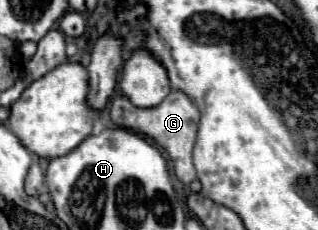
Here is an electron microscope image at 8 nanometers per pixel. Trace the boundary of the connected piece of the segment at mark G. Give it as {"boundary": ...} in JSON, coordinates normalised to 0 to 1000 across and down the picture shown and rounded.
{"boundary":[[[538,396],[538,413],[525,413],[525,430],[513,430],[513,448],[500,448],[494,465],[469,465],[469,474],[425,465],[393,413],[368,413],[368,422],[349,430],[349,517],[374,552],[399,552],[399,561],[450,578],[462,596],[481,596],[525,657],[525,674],[544,700],[550,761],[582,804],[594,804],[613,778],[613,726],[607,726],[601,665],[607,665],[613,596],[619,596],[626,474],[619,474],[613,439],[588,404]]]}

